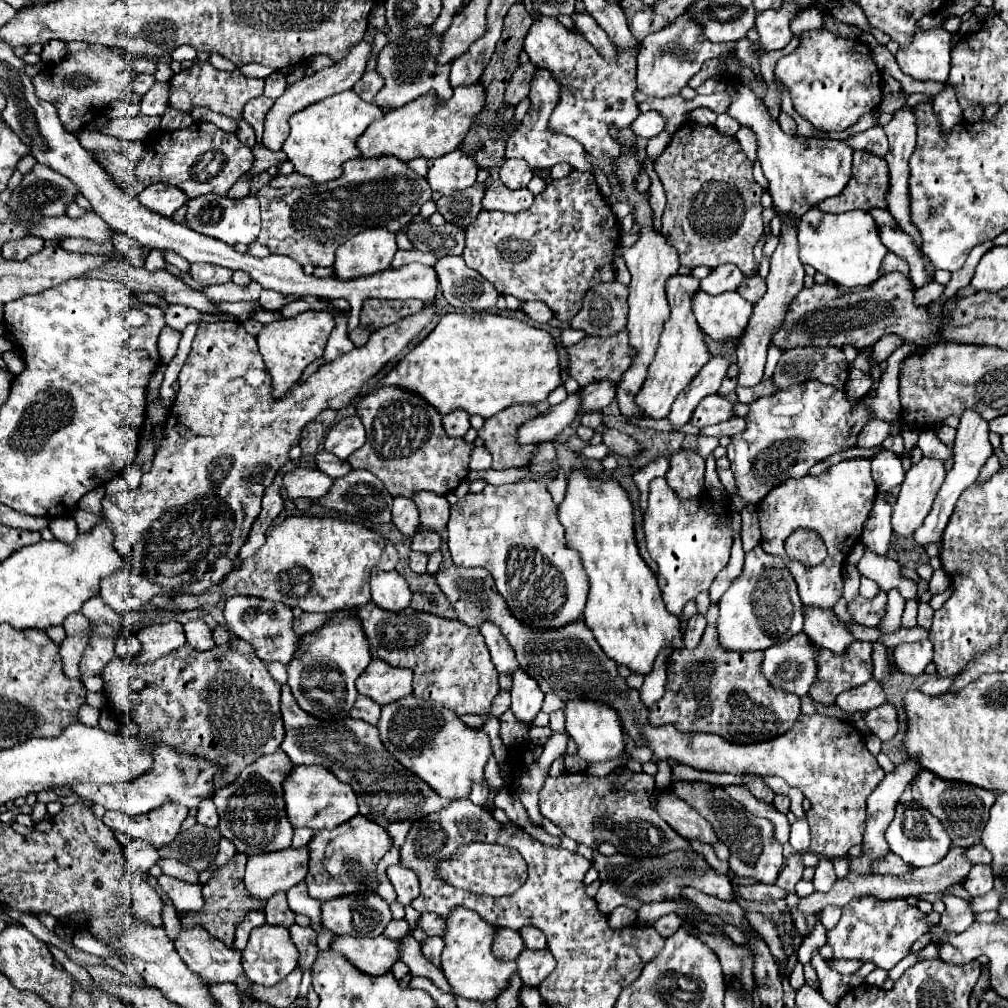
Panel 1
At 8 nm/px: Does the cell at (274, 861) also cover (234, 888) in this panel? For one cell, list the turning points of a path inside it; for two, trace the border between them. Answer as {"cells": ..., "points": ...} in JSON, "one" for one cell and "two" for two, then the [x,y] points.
{"cells":"two","points":[[248,857],[242,881],[244,881],[245,888],[249,892],[250,897],[256,898],[256,901],[266,901]]}

